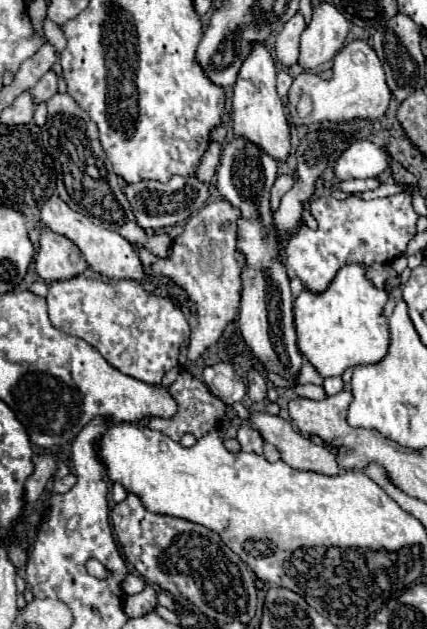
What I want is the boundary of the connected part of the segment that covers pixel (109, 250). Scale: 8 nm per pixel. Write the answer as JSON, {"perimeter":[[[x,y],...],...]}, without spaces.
{"perimeter":[[[52,196],[44,204],[44,208],[40,212],[40,220],[54,234],[62,234],[68,240],[72,240],[80,248],[80,252],[84,254],[90,270],[94,270],[96,274],[106,276],[106,278],[116,278],[116,280],[126,278],[126,280],[136,280],[136,282],[140,282],[146,276],[146,268],[144,268],[142,260],[138,258],[138,252],[130,246],[128,240],[124,240],[120,234],[116,234],[112,230],[106,230],[102,226],[96,226],[84,214],[80,214],[80,212],[68,208],[64,202],[60,202],[58,196]]]}

